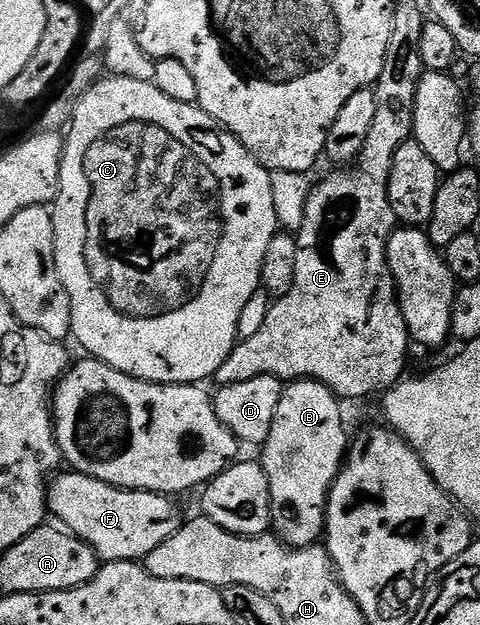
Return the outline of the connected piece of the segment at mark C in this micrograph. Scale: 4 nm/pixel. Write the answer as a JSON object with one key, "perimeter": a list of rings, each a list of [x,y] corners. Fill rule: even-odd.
{"perimeter":[[[105,75],[96,81],[96,84],[87,94],[78,102],[74,110],[70,127],[66,132],[64,141],[64,157],[60,163],[60,192],[55,198],[50,208],[52,221],[54,222],[54,258],[56,259],[56,269],[62,278],[62,286],[70,298],[70,310],[72,311],[72,331],[71,335],[76,336],[76,340],[85,348],[89,357],[106,362],[114,366],[114,370],[122,370],[122,374],[133,376],[139,380],[145,380],[151,384],[195,384],[199,385],[200,380],[211,381],[216,375],[218,366],[226,362],[228,355],[232,353],[233,348],[238,343],[240,332],[240,319],[244,316],[244,311],[248,308],[248,303],[252,300],[255,292],[261,291],[260,275],[262,274],[262,257],[266,254],[266,246],[270,246],[270,238],[274,238],[278,231],[276,215],[274,214],[274,197],[270,194],[270,173],[249,154],[235,136],[231,136],[210,114],[203,112],[196,104],[187,104],[186,102],[174,102],[174,98],[166,98],[158,86],[152,82],[138,82],[134,78],[122,78],[121,76]]]}

